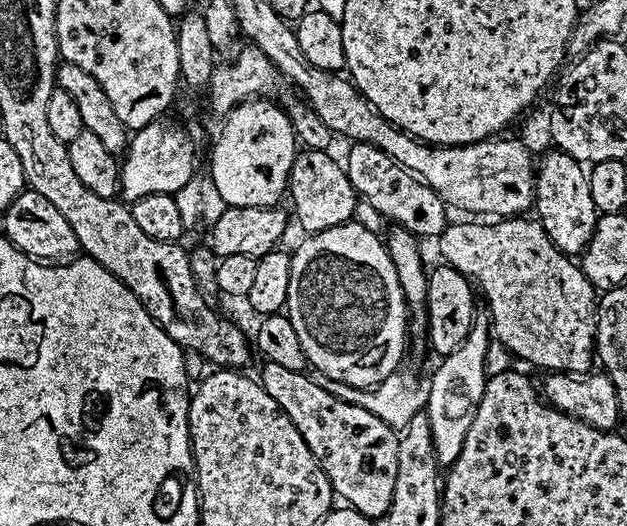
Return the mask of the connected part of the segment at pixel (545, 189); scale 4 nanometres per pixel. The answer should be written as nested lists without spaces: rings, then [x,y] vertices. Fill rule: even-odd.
[[[550,149],[550,154],[545,154],[535,166],[535,181],[533,183],[533,196],[535,199],[536,221],[547,232],[547,236],[561,249],[562,254],[577,256],[588,245],[589,237],[593,234],[593,228],[599,217],[599,211],[591,200],[589,188],[589,175],[586,167],[576,162],[570,154],[565,154],[559,149]]]

